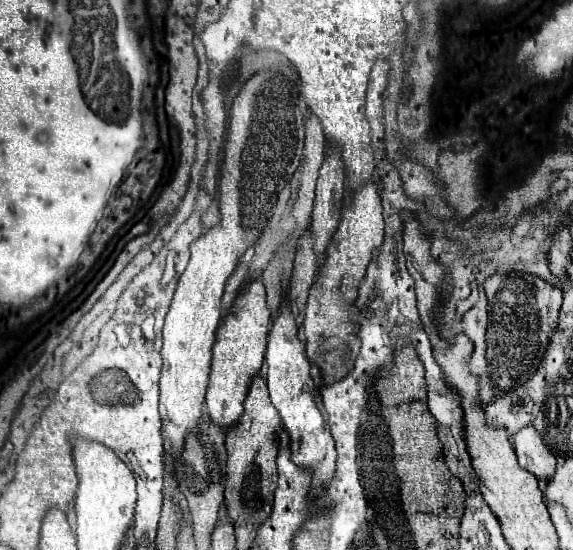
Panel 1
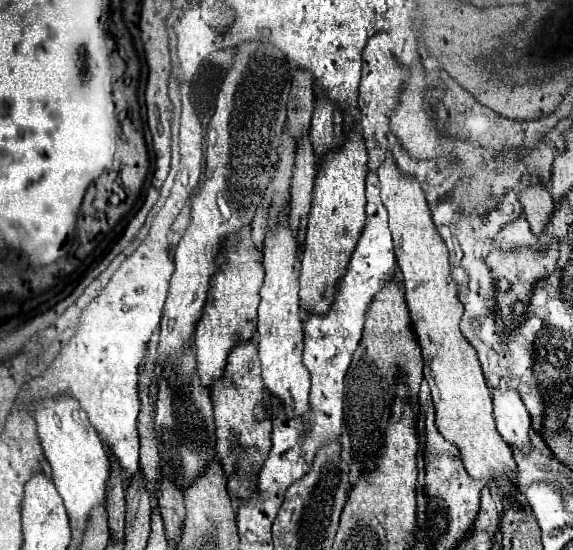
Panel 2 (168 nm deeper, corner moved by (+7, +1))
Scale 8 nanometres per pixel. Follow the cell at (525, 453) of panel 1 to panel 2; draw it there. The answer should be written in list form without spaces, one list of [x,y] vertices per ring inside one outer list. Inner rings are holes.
[[[491,387],[493,397],[493,417],[497,423],[499,435],[505,443],[519,447],[523,453],[529,453],[529,429],[531,429],[531,415],[525,409],[519,393],[511,387]]]

